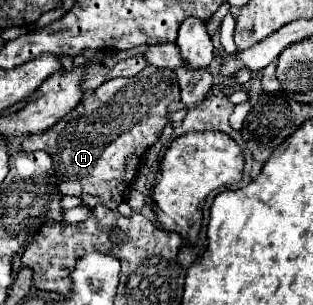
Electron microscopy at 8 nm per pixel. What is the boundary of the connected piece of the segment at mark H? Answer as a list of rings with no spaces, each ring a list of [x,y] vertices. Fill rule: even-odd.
[[[145,67],[139,75],[125,79],[109,79],[95,93],[87,95],[73,111],[69,111],[59,123],[49,127],[43,133],[35,133],[23,139],[23,151],[47,151],[53,159],[53,171],[57,179],[57,189],[61,195],[81,197],[81,205],[93,209],[95,205],[105,205],[109,209],[117,209],[123,201],[127,189],[133,183],[133,177],[139,171],[139,165],[131,165],[133,159],[141,157],[157,139],[161,129],[167,125],[167,105],[179,103],[179,85],[177,77],[171,69]]]

